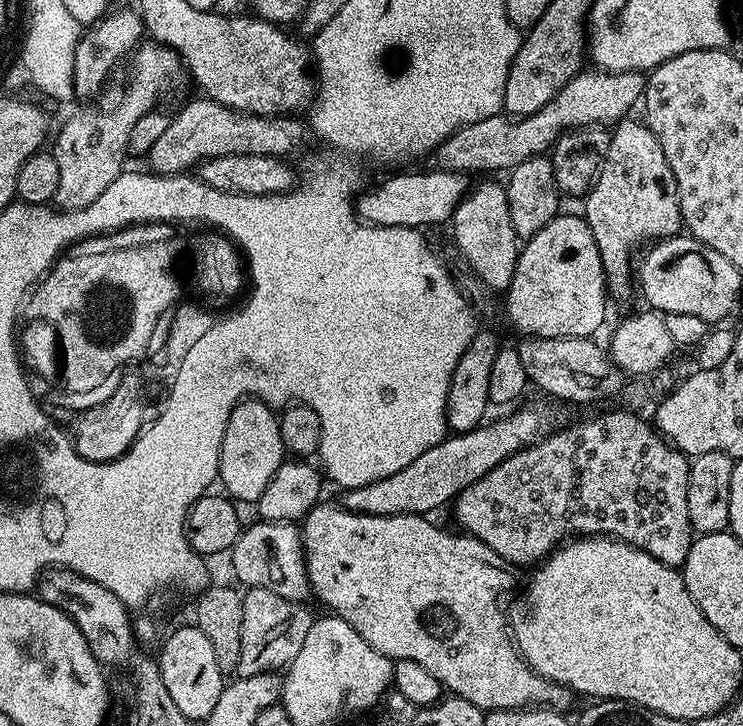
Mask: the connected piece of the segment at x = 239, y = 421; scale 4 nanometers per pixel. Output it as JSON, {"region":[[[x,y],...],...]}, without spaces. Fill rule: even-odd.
{"region":[[[245,398],[235,404],[226,422],[226,434],[222,434],[220,447],[218,480],[221,485],[224,483],[223,491],[233,501],[254,502],[260,497],[262,490],[266,490],[270,478],[274,478],[274,470],[278,470],[285,459],[277,413],[255,398]]]}

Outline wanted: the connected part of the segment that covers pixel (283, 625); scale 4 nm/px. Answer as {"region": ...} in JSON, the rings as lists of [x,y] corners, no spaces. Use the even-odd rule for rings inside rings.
{"region":[[[248,588],[242,596],[242,650],[238,650],[235,675],[253,676],[291,664],[298,650],[302,650],[302,642],[306,642],[306,634],[310,634],[310,626],[314,619],[313,613],[308,613],[304,607],[303,603],[282,598],[282,594],[274,594],[274,590]]]}

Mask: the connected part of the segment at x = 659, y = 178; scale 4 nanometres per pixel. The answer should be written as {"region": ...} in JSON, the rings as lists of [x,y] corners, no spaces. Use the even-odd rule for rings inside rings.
{"region":[[[632,118],[625,119],[615,125],[608,141],[608,152],[604,155],[600,170],[592,187],[583,197],[582,215],[594,234],[594,242],[598,246],[598,254],[602,258],[604,278],[609,289],[624,288],[632,276],[632,251],[647,240],[660,242],[681,231],[680,198],[676,194],[676,179],[666,162],[666,154],[662,154],[662,146],[658,138],[649,130],[647,123],[635,124]]]}

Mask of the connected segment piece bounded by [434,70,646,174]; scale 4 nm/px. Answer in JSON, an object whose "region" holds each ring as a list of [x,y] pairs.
{"region":[[[581,70],[576,77],[558,93],[542,110],[523,118],[491,116],[459,128],[447,136],[435,149],[434,157],[445,172],[488,172],[491,168],[511,170],[531,156],[547,153],[555,145],[559,130],[573,126],[608,126],[620,122],[629,115],[632,107],[637,107],[643,97],[645,77],[639,71],[605,72],[603,70]]]}

